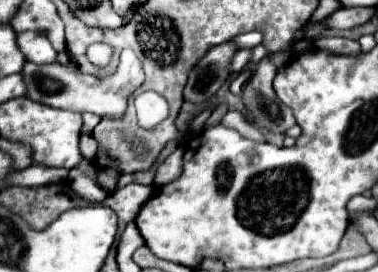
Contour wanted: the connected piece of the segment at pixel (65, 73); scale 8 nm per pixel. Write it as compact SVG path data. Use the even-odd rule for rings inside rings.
M125 49L121 53L121 63L117 71L107 77L99 79L93 75L83 75L75 65L59 65L59 63L49 63L49 65L37 65L37 63L25 63L23 65L23 81L27 87L27 97L57 109L71 109L71 111L91 111L99 117L121 117L123 111L127 109L127 99L129 95L143 83L145 75L141 73L141 61L133 51Z

